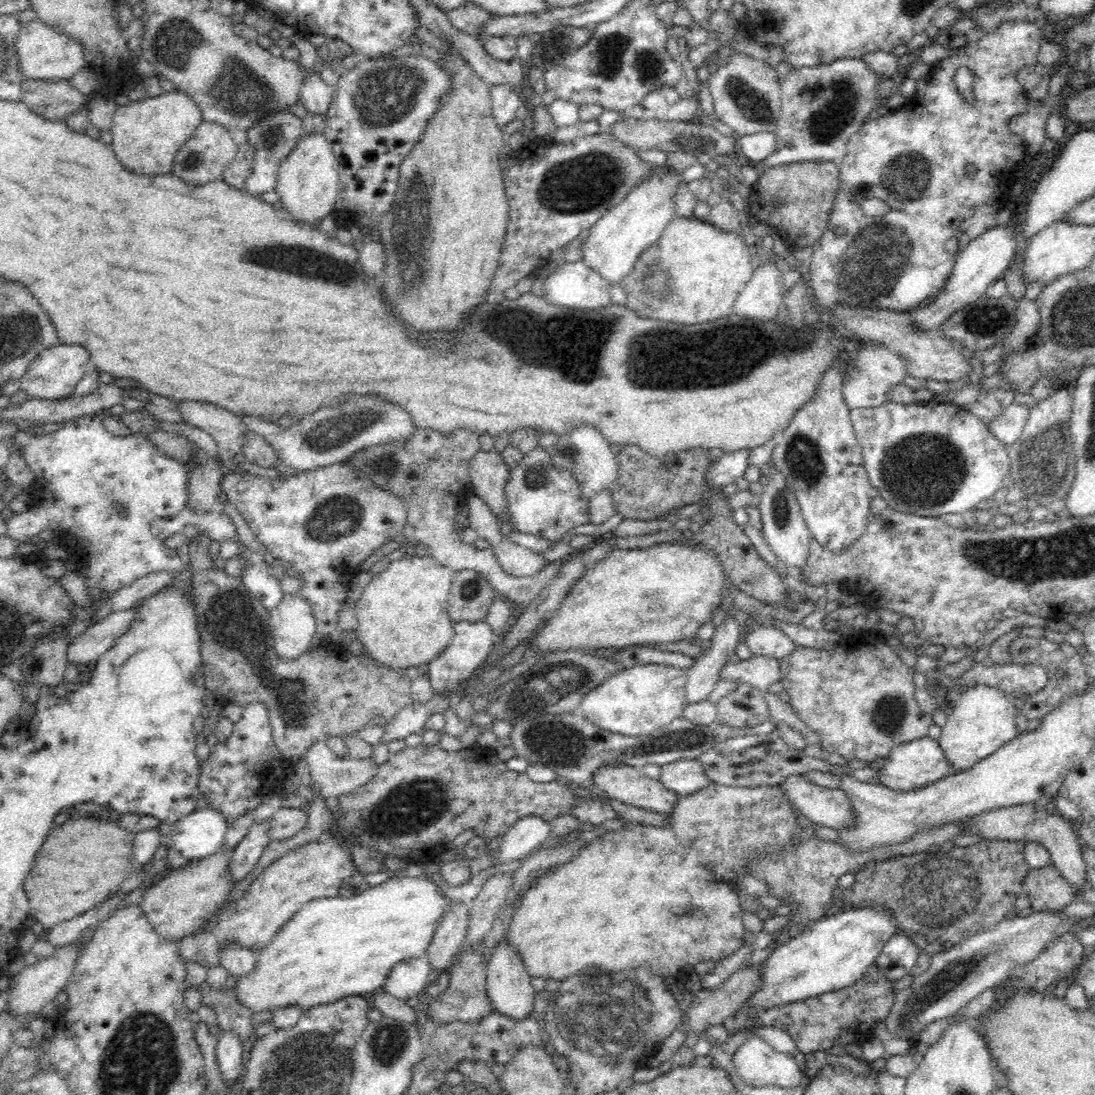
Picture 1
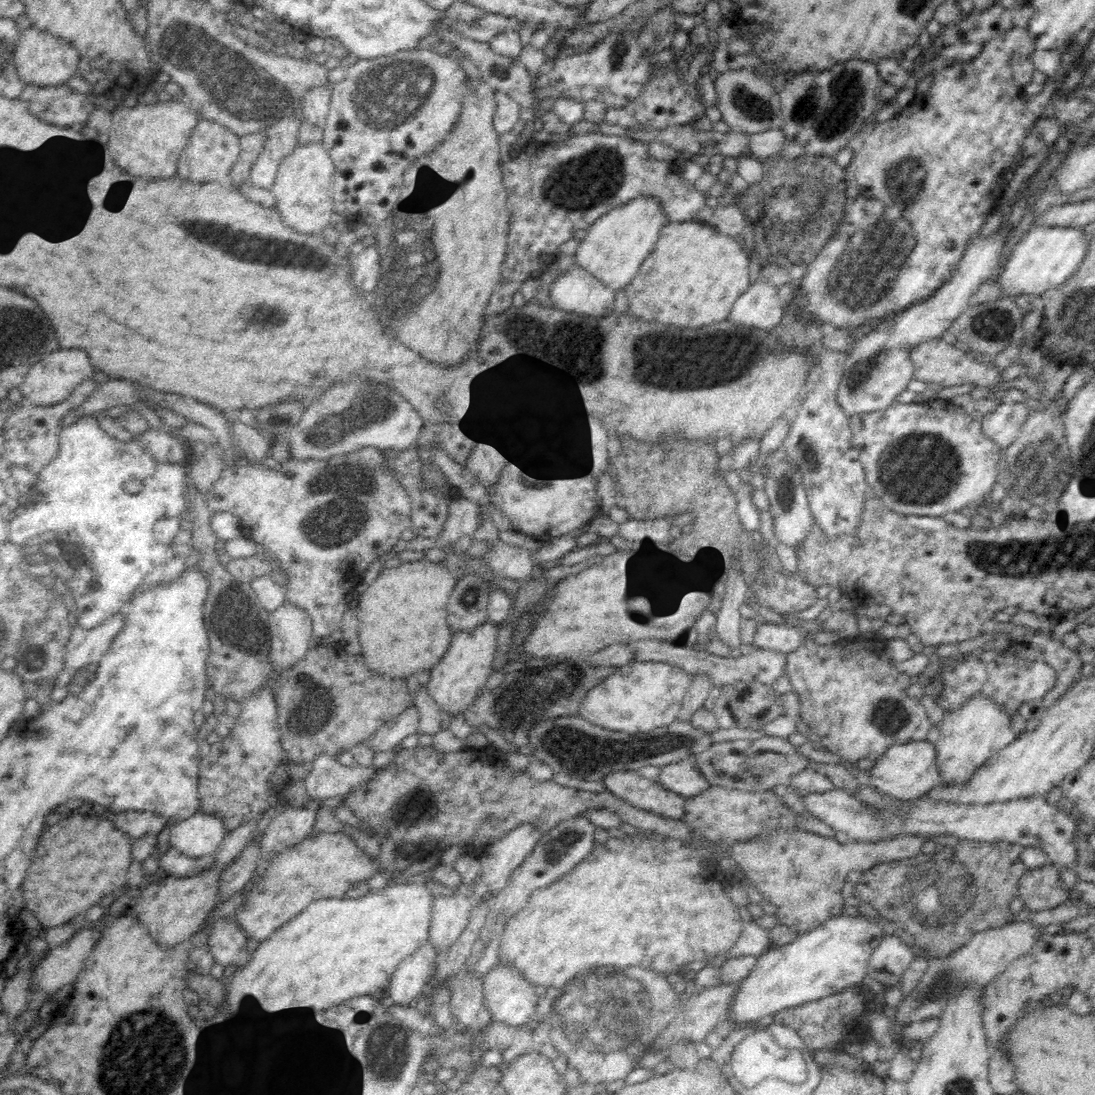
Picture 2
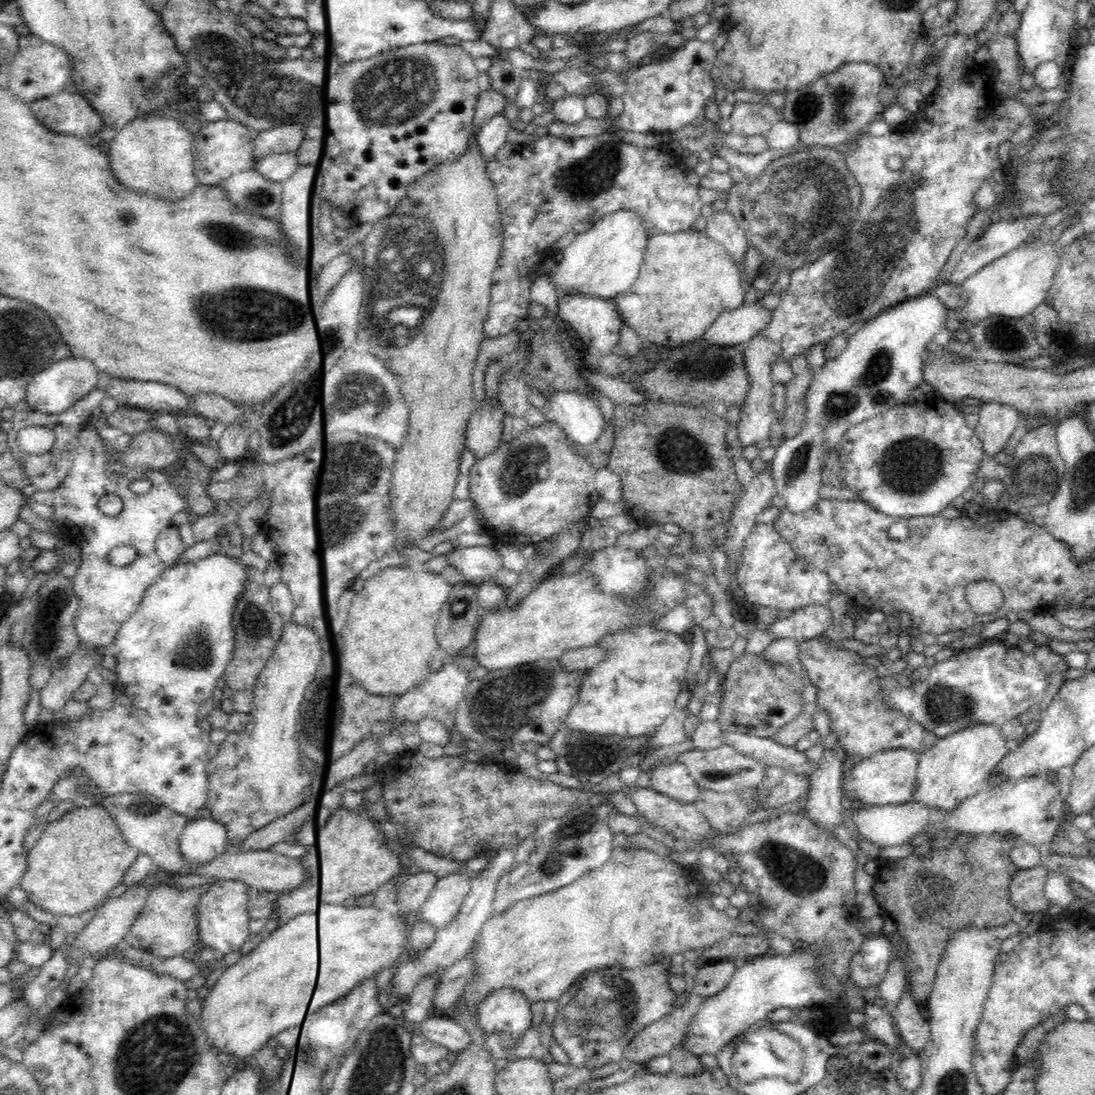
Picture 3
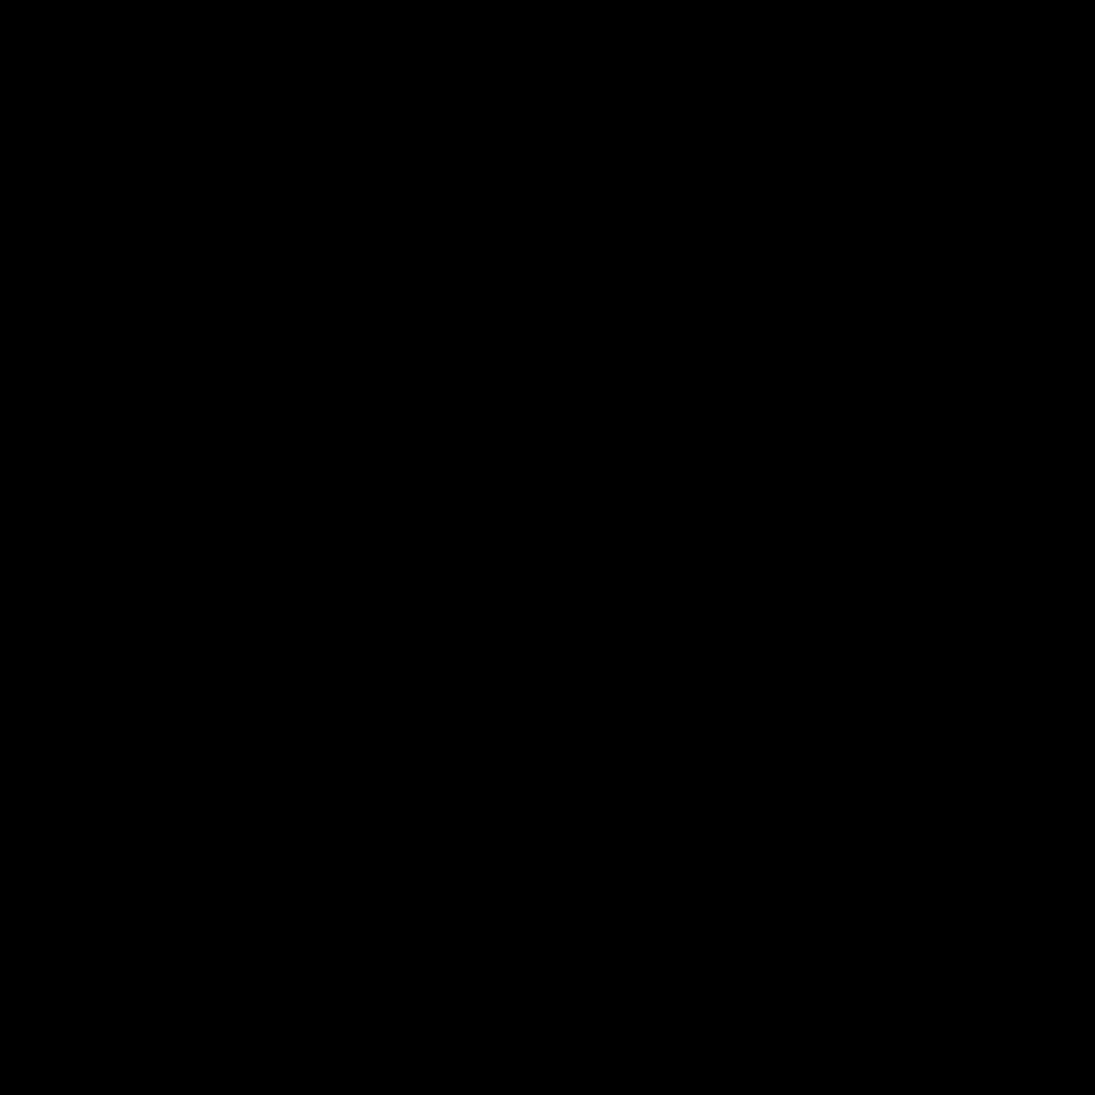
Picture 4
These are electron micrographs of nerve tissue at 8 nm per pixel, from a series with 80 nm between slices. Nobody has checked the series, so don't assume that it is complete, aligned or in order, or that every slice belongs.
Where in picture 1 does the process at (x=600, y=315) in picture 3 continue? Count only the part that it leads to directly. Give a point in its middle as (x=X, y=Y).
(x=574, y=285)

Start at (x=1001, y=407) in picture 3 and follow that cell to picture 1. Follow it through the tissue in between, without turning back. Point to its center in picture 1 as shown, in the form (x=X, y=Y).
(x=1008, y=427)

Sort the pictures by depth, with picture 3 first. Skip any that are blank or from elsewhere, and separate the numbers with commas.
3, 2, 1

